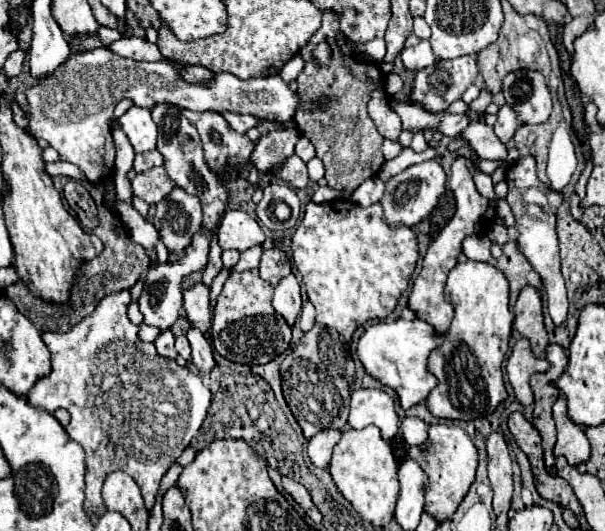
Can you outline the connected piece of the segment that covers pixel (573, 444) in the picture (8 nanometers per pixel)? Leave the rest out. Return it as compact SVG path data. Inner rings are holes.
M563 395L553 403L553 419L557 425L557 443L553 447L553 455L563 455L571 465L585 463L589 459L589 441L579 425L575 425L567 417L567 399Z

